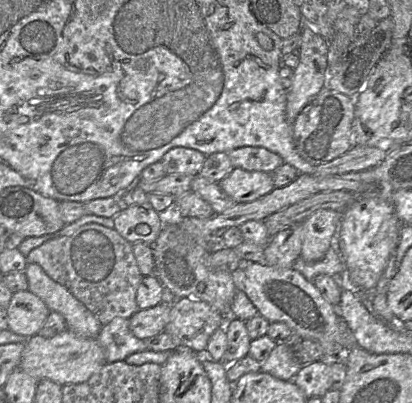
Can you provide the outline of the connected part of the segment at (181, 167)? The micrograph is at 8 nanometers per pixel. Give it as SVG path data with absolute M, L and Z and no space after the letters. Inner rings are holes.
M174 147L168 150L160 160L166 174L187 174L197 176L206 159L202 152L186 148Z

